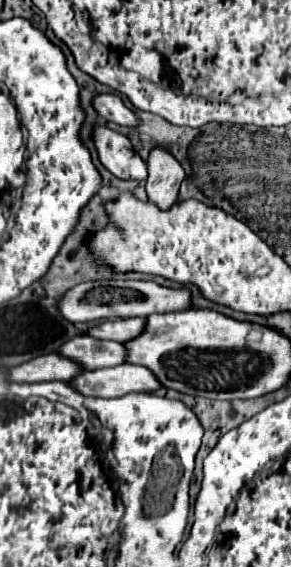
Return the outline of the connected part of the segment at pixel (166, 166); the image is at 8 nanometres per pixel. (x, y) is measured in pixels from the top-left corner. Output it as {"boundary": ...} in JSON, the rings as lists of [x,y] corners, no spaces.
{"boundary":[[[152,147],[148,155],[146,193],[160,209],[170,209],[178,201],[178,189],[184,179],[182,165],[164,147]]]}

